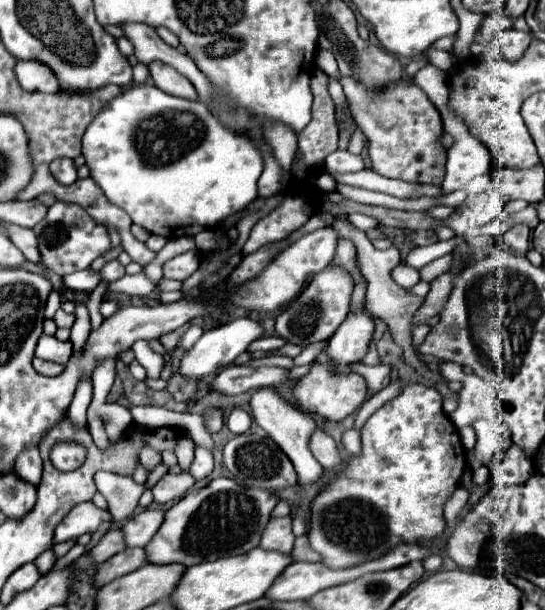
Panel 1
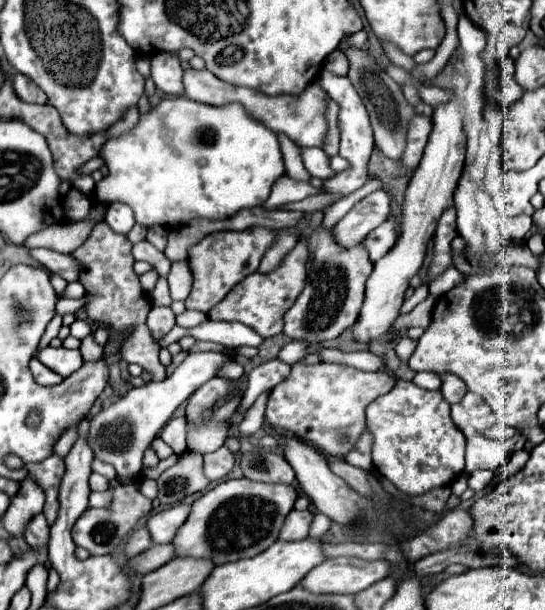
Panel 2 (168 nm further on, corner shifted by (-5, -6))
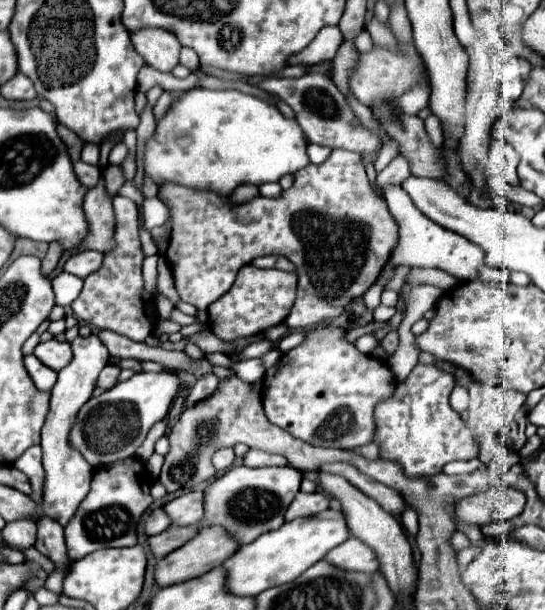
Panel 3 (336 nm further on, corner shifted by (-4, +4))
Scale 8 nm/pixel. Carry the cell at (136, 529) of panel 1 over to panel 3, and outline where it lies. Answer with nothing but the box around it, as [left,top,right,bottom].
[163,491,203,525]

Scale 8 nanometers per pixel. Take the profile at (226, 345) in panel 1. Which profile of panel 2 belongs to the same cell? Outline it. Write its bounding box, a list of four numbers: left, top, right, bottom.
[88,351,234,477]

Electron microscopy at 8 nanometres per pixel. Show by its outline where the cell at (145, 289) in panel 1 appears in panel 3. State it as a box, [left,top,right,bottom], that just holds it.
[41,335,109,527]

